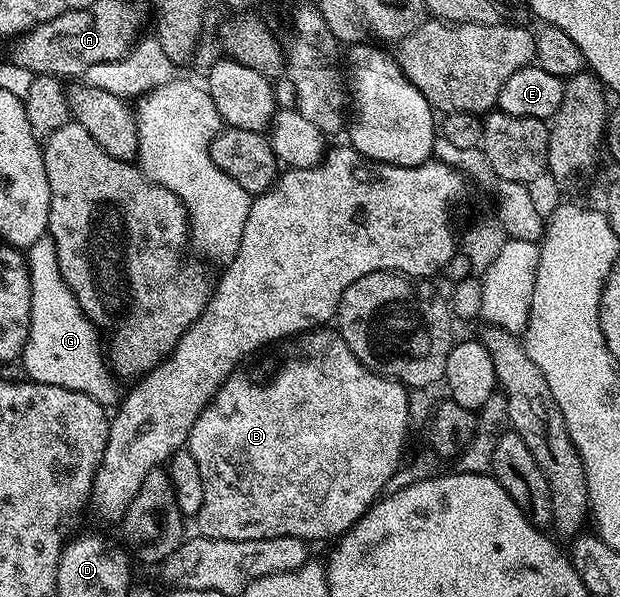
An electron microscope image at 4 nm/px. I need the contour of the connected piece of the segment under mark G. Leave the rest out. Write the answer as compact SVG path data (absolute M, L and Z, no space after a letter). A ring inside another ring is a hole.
M50 234L42 235L32 247L26 248L25 254L31 278L29 337L21 356L22 362L27 362L26 378L85 393L105 409L114 408L121 399L120 384L109 370L100 332L79 308L77 297L61 277Z

